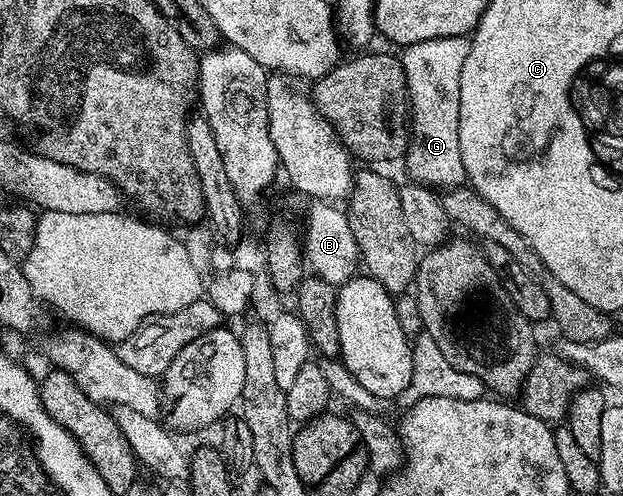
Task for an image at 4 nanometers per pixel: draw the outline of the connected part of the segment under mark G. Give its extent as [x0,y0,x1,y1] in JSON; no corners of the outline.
[399,36,472,190]

